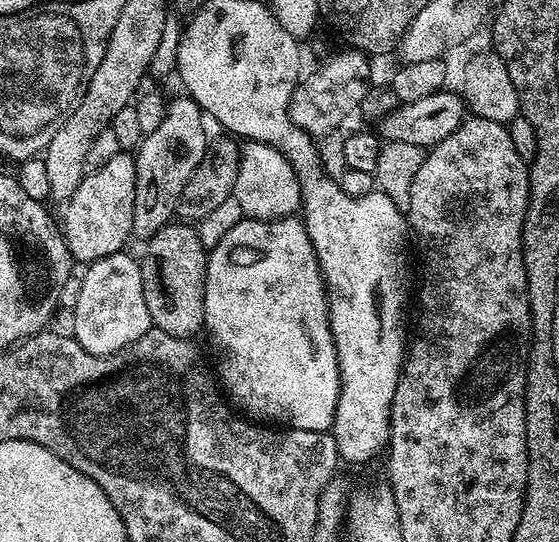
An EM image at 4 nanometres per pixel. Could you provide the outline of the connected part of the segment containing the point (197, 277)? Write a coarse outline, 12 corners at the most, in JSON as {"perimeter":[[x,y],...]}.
{"perimeter":[[168,224],[139,262],[152,327],[204,329],[207,255],[194,225]]}

